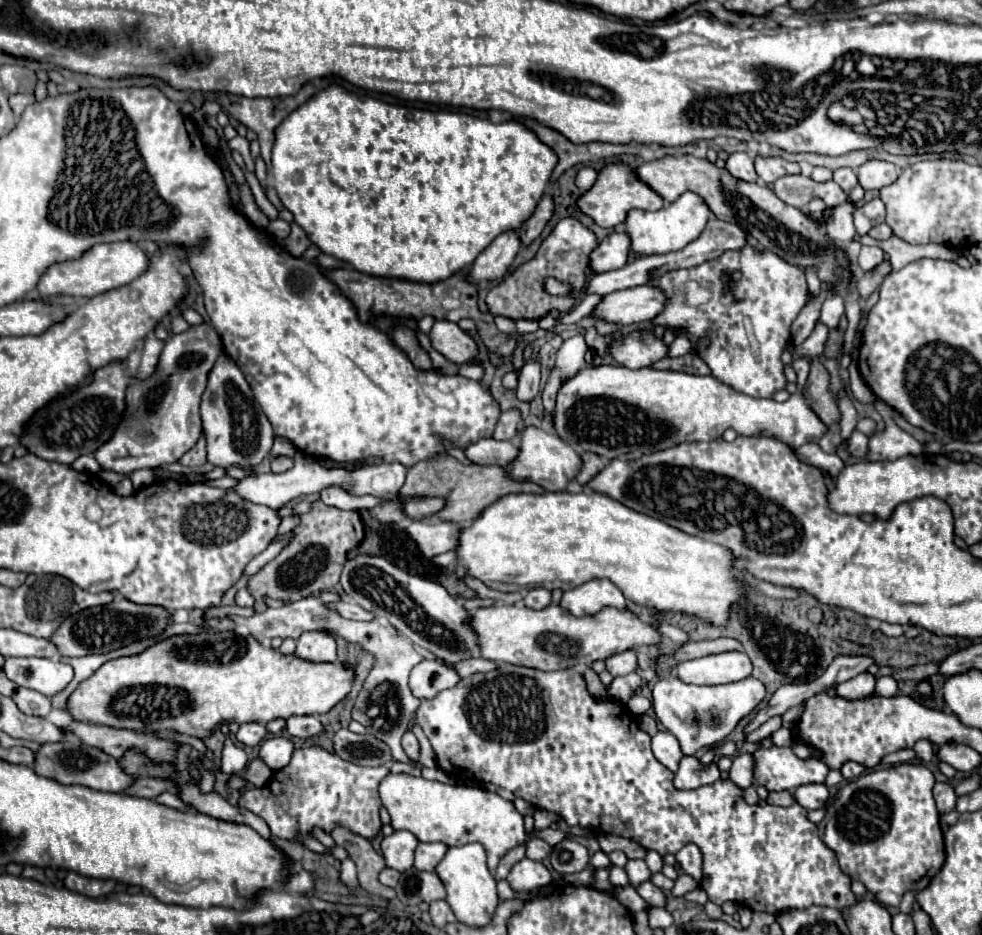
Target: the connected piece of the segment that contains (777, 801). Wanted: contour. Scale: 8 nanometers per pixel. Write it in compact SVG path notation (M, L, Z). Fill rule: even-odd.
M771 792L767 802L775 804L775 806L791 806L795 802L795 798L791 792Z

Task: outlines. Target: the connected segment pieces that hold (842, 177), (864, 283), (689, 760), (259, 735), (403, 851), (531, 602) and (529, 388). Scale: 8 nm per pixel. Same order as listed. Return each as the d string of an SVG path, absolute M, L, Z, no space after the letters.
M839 168L839 170L835 170L833 172L833 180L845 190L845 192L849 192L851 188L855 188L857 186L857 174L851 170L851 168Z
M885 260L883 264L879 264L877 268L865 272L865 274L859 278L859 294L861 294L861 298L867 300L867 298L875 292L875 288L881 286L883 278L885 278L889 272L891 272L891 264L889 264L887 260Z
M683 756L679 762L679 770L675 772L675 786L679 790L691 790L699 788L705 784L711 784L719 778L719 768L717 764L701 764L695 756Z
M249 722L249 724L241 724L239 732L235 734L235 738L247 746L257 746L265 740L267 736L267 730L265 730L265 724L259 724L259 722Z
M399 830L393 832L391 836L383 838L381 842L381 852L385 856L385 862L389 868L405 872L407 868L413 866L413 852L417 848L419 840L407 832L407 830Z
M533 588L525 596L525 606L533 608L533 610L543 610L549 604L551 604L551 590L547 590L547 588Z
M529 360L519 372L517 396L519 400L533 400L541 388L541 364Z

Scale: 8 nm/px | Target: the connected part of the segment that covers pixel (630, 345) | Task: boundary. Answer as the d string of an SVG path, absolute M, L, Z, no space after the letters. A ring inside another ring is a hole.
M647 328L647 330L633 330L615 344L611 338L607 350L619 366L639 370L665 358L669 346L663 342L663 338L657 338L651 328Z

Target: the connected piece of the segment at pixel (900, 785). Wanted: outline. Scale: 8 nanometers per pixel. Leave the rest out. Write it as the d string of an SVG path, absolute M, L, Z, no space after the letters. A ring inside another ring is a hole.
M899 764L883 770L871 770L847 782L847 786L843 786L837 792L833 800L833 818L827 816L819 824L823 842L837 854L841 870L851 878L861 880L883 906L897 908L901 896L907 890L917 892L923 888L923 884L927 886L945 862L943 830L939 824L939 812L935 810L935 800L931 792L933 784L935 778L931 770L919 764Z

